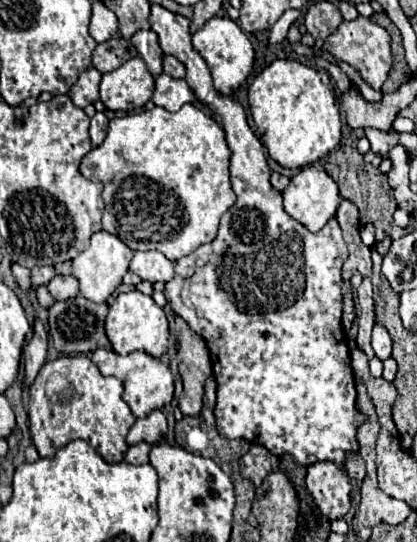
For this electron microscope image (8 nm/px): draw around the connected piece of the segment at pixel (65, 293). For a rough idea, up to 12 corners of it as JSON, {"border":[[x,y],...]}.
{"border":[[56,275],[46,287],[56,301],[78,295],[74,275]]}

